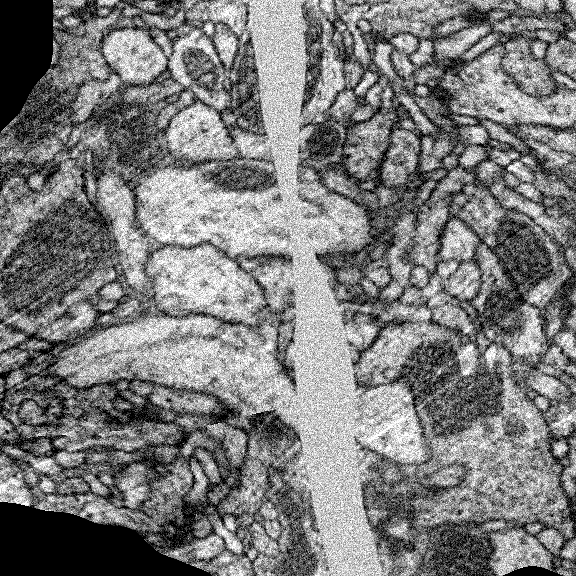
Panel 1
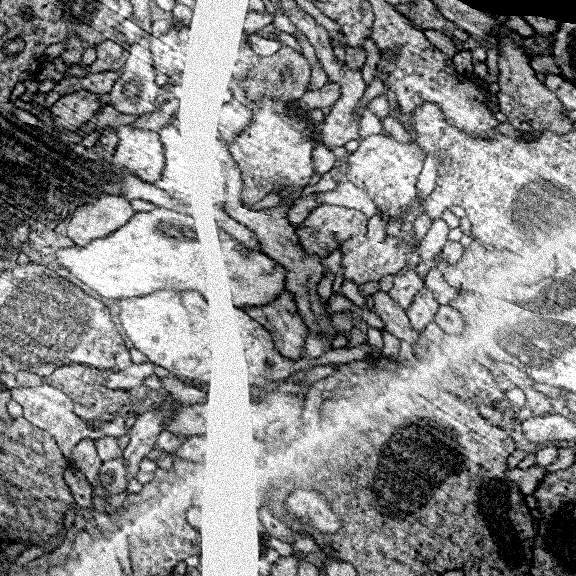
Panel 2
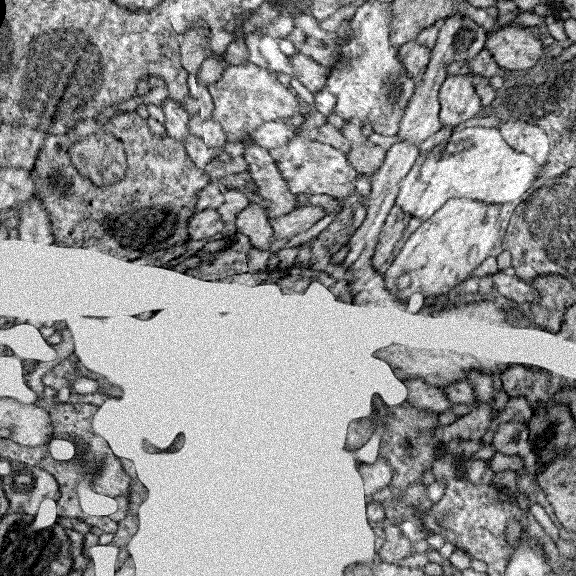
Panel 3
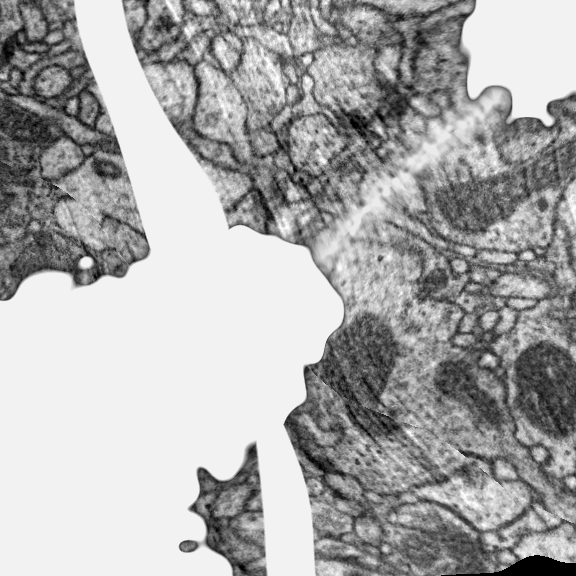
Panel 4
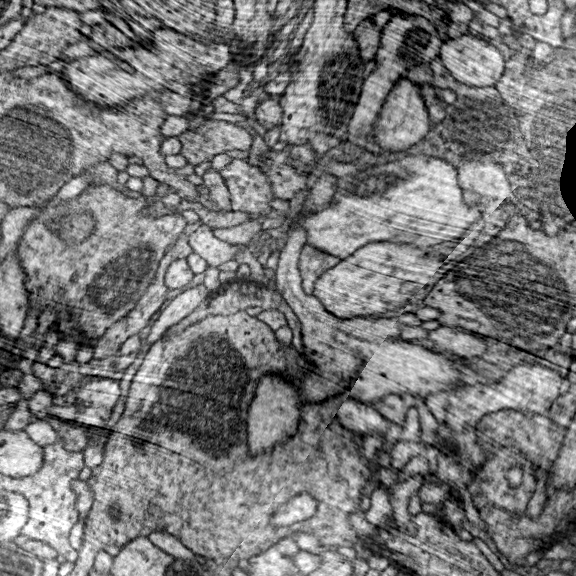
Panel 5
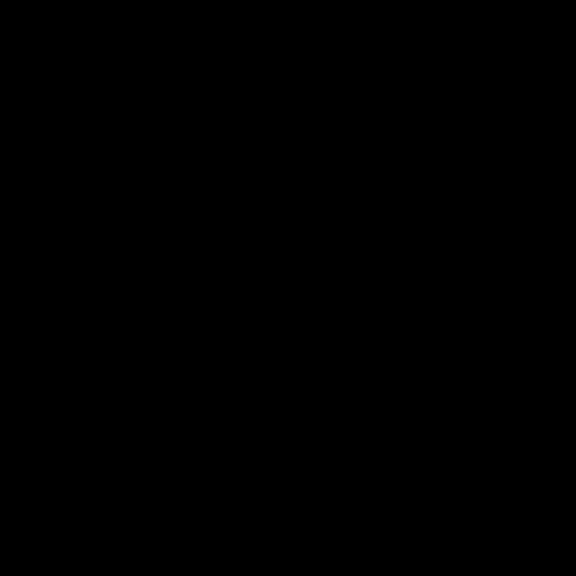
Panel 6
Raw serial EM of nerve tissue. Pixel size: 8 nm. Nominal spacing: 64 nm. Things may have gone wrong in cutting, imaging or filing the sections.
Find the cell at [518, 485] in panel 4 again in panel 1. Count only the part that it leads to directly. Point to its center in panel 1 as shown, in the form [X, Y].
[551, 539]

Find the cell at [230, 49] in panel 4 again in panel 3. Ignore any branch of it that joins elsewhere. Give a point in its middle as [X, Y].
[414, 57]

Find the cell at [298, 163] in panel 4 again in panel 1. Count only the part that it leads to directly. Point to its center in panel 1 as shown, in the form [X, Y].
[400, 163]

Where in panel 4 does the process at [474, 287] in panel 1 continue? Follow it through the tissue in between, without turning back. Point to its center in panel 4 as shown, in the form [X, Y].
[410, 194]

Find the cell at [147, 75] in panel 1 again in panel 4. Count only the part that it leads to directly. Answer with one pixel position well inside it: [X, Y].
[54, 81]

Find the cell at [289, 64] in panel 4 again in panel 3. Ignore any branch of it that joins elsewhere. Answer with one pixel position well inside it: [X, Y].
[324, 100]

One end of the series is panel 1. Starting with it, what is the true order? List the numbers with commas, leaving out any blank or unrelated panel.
1, 5, 3, 2, 4

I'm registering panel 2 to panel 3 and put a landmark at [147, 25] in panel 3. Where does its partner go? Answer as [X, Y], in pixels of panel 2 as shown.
[465, 162]

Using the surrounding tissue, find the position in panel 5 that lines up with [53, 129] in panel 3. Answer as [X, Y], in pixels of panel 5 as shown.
[24, 202]

